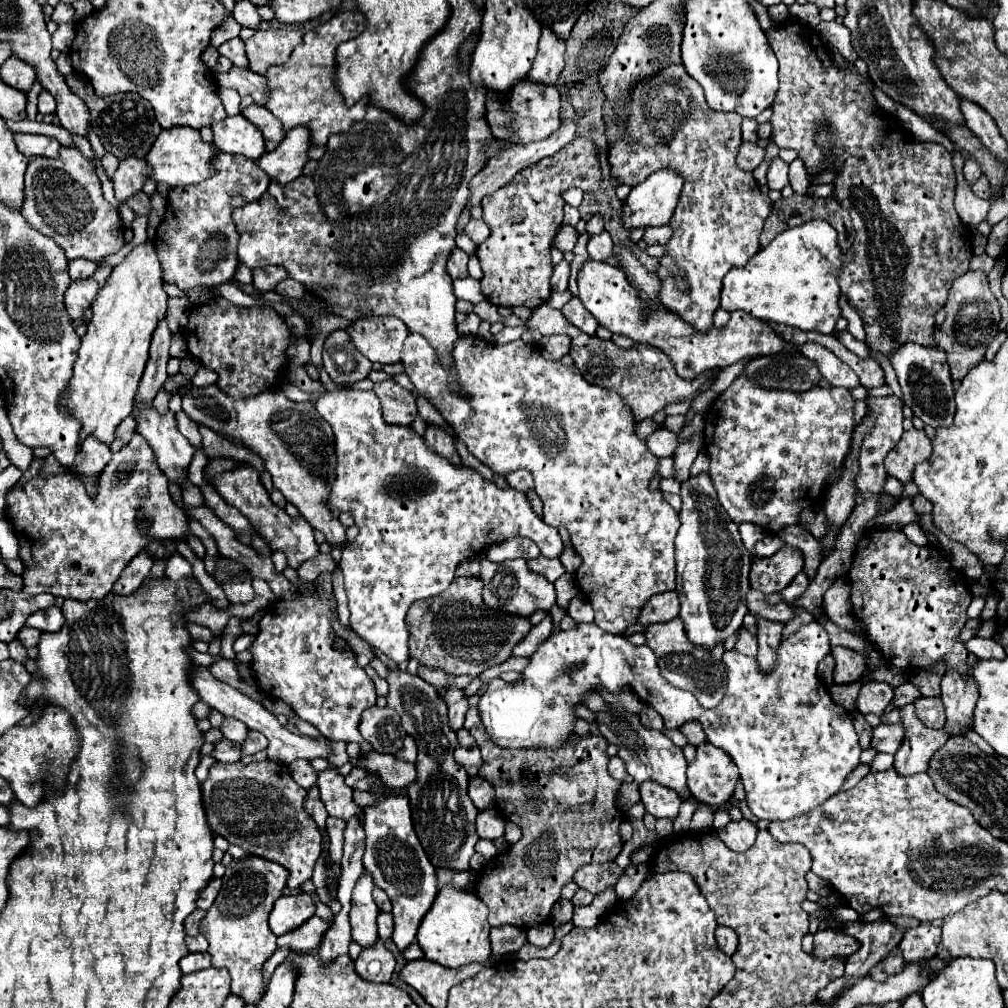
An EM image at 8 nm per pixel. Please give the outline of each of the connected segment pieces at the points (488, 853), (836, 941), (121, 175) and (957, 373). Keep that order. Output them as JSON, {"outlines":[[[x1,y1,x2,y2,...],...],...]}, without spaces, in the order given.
{"outlines":[[[479,839,479,843,477,843,477,849,475,849,477,853,481,853,485,859,491,859,491,857,495,857,497,855,497,849,495,849,495,845,493,845,493,841,489,841,489,839]],[[825,929,825,931,815,933,815,951,813,953,819,959,827,959,827,957,837,957,837,955,851,955,859,947,861,943,855,937]],[[121,159,117,171,113,173,113,185,115,185,115,199,119,203,127,201,131,195,141,191,143,181,149,175,149,165,145,159]],[[967,271,965,275,953,281,945,307,935,315,933,333,935,339,933,347,943,349,947,353,947,363,951,367,953,381,963,381,967,371,985,357,989,343,999,333,999,321,1001,321,999,303,991,295,987,275,983,271]]]}

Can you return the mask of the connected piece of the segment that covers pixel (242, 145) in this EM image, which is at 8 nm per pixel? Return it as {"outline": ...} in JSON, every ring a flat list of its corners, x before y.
{"outline":[[241,115,227,117,221,123,213,123,213,137,215,137,215,149,223,153,239,153,247,159,259,159,265,153,265,143,261,131,257,131,255,125,251,125]]}

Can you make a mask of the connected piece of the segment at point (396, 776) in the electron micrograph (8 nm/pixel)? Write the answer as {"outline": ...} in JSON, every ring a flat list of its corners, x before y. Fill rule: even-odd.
{"outline":[[371,751,367,755,367,759,359,757,355,765,379,775,387,787,405,789,407,785,411,785,415,781,415,763,399,761,393,755]]}

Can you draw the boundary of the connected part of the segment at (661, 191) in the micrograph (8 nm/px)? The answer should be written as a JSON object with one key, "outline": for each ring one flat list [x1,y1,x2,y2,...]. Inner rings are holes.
{"outline":[[661,169,649,175,641,185,635,185,631,193,627,195,623,203,623,227,625,229,645,229,645,227,655,227,655,225,667,225,677,205,681,187,683,187,683,179,673,171]]}

